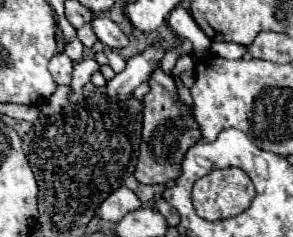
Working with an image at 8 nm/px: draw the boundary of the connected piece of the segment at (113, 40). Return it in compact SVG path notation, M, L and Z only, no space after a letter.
M104 17L92 19L92 29L94 29L96 37L98 37L104 45L108 45L110 49L124 49L124 47L128 45L126 35L124 35L124 33L118 29L118 25L116 25L114 21L110 21L110 19L104 19Z

